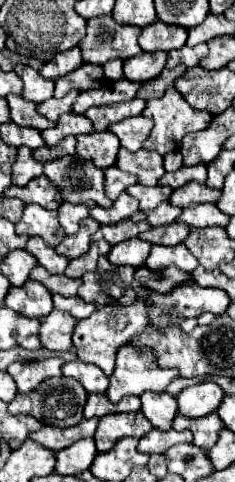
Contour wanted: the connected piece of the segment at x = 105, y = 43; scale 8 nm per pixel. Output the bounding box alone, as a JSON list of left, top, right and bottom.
[79,16,141,64]

